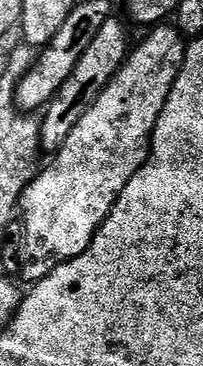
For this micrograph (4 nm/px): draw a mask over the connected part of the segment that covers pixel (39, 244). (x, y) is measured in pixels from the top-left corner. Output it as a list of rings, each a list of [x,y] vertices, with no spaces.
[[[156,25],[140,44],[131,48],[130,54],[116,76],[102,89],[102,93],[82,113],[82,121],[70,129],[70,137],[61,145],[59,151],[51,156],[52,164],[45,166],[37,174],[36,180],[25,189],[20,198],[19,218],[24,218],[24,264],[20,267],[20,275],[28,285],[38,282],[42,277],[54,273],[58,265],[66,261],[74,261],[94,241],[94,233],[106,221],[110,209],[118,201],[122,189],[130,185],[134,173],[142,169],[152,149],[154,125],[158,125],[158,117],[170,97],[170,89],[178,77],[180,67],[184,63],[186,50],[185,36],[175,26]]]

